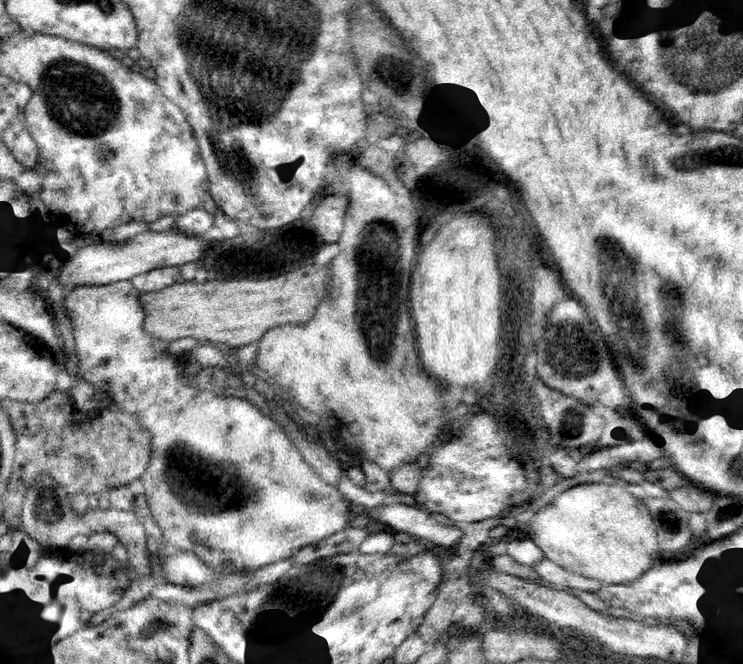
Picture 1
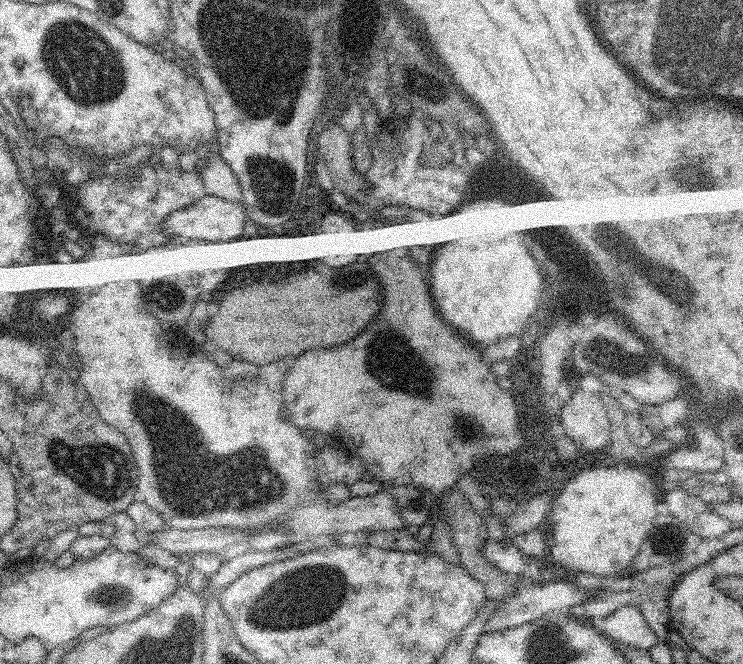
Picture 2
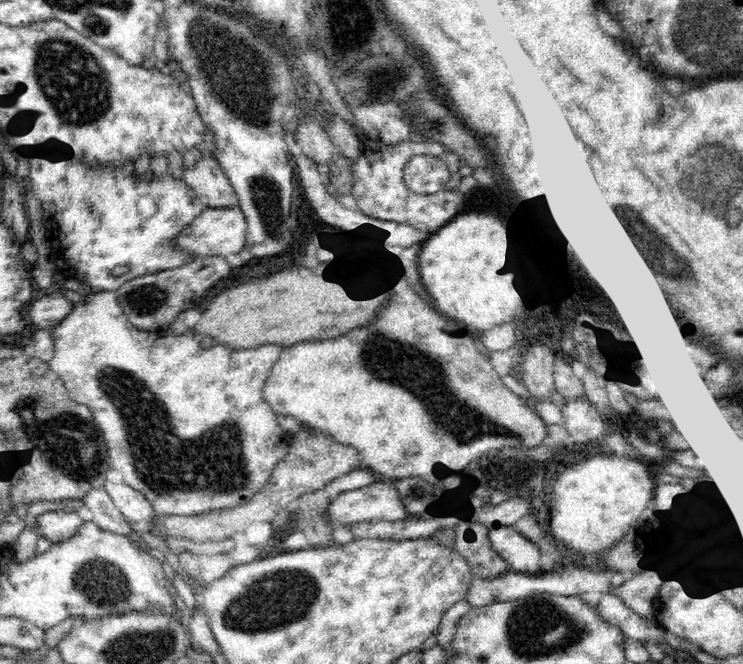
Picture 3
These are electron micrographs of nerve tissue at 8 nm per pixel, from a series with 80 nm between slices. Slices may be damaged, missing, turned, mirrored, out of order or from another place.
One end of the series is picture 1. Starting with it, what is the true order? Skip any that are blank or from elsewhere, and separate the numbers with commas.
1, 2, 3

